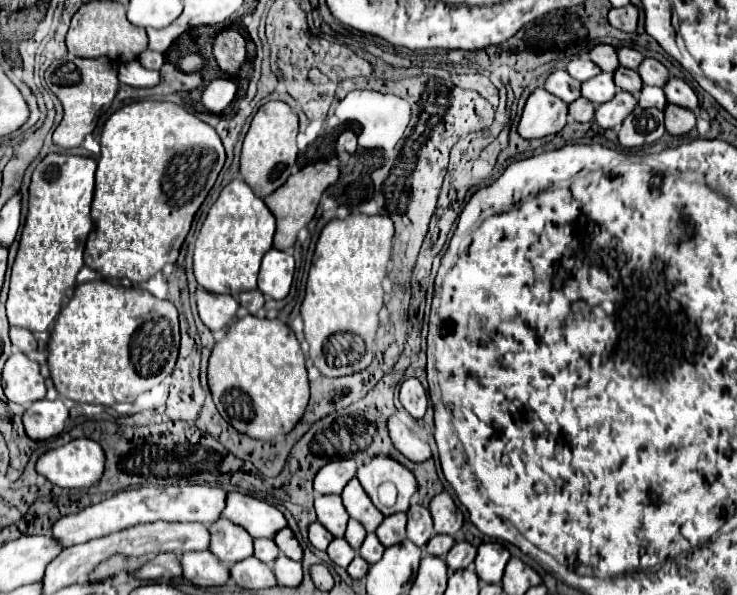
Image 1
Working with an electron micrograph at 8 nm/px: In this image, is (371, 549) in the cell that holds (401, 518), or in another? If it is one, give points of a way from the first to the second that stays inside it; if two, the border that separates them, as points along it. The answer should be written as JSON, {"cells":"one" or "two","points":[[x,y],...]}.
{"cells":"two","points":[[375,532],[377,534],[377,537],[379,538],[379,541],[386,548]]}

